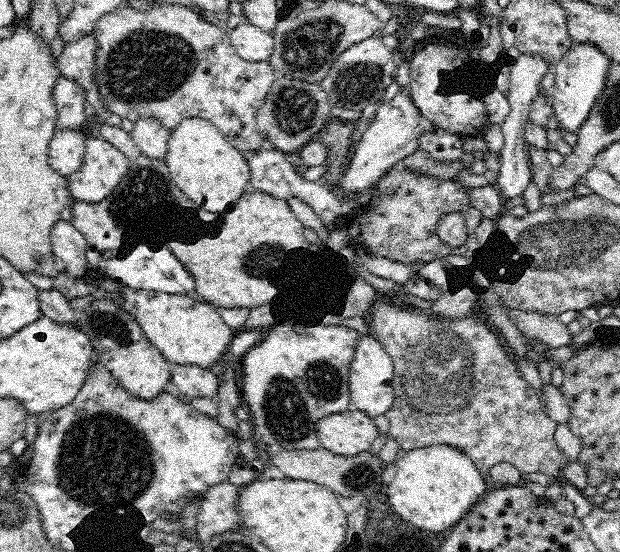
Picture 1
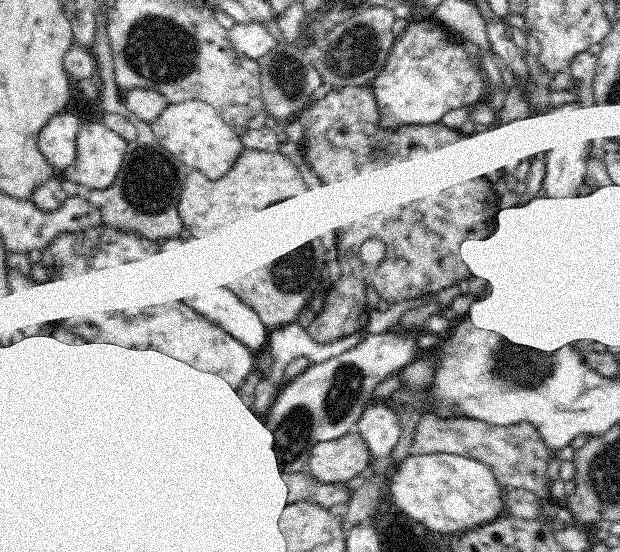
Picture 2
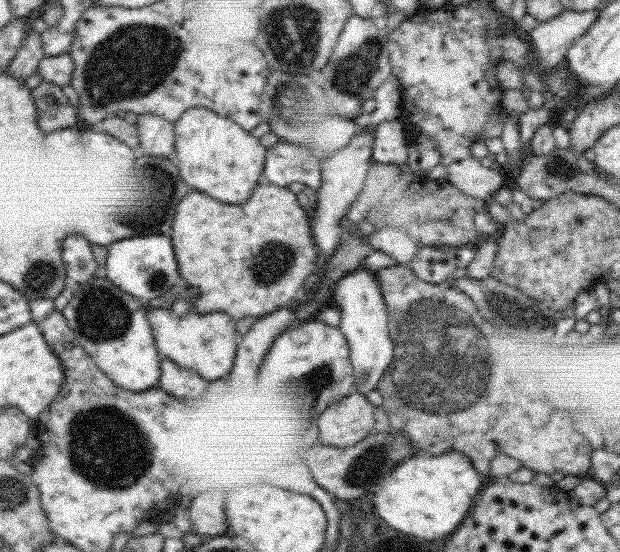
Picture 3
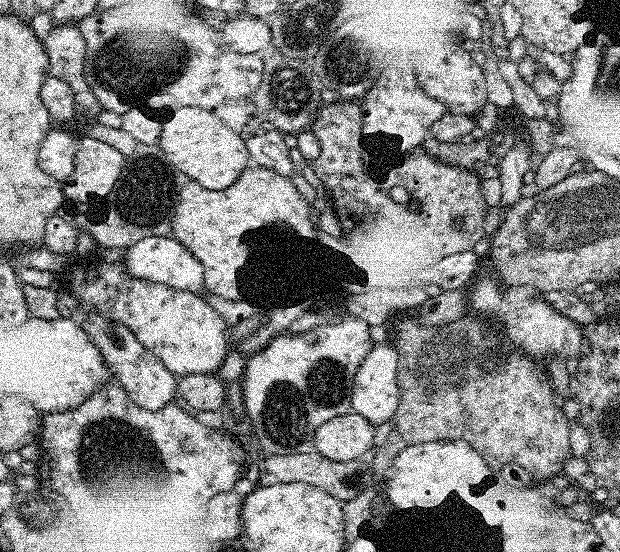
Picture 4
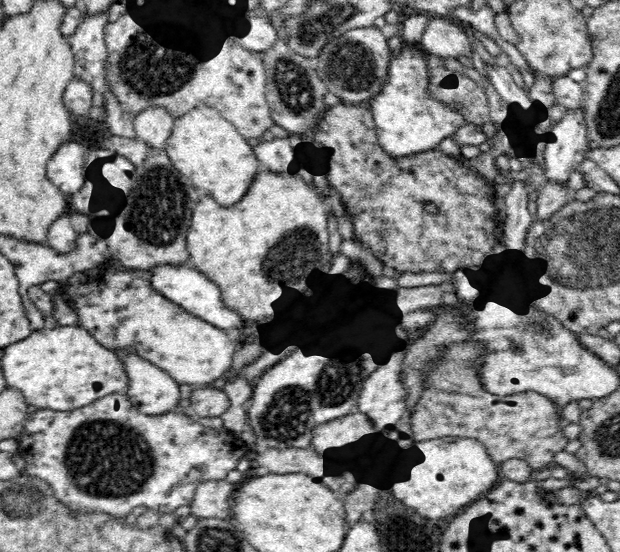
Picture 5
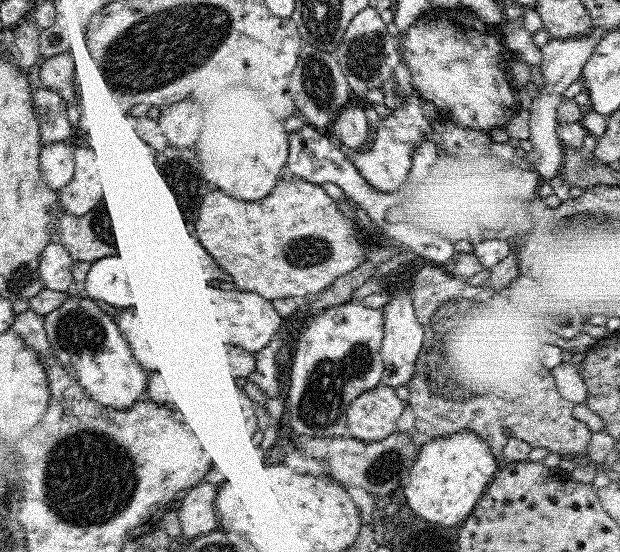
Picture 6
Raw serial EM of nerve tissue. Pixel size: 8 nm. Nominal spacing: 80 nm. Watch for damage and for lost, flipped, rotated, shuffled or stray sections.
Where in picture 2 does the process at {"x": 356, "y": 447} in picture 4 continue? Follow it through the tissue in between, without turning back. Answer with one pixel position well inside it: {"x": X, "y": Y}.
{"x": 341, "y": 459}

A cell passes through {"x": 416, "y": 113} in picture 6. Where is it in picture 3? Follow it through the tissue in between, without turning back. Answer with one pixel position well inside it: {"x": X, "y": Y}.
{"x": 344, "y": 174}

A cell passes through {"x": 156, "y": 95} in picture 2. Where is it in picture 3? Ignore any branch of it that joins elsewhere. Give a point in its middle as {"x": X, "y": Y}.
{"x": 157, "y": 137}

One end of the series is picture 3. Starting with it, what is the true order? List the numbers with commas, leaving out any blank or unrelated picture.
3, 6, 1, 4, 5, 2

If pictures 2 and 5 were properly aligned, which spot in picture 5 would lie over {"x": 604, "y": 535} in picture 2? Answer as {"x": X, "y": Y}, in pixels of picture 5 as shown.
{"x": 596, "y": 494}

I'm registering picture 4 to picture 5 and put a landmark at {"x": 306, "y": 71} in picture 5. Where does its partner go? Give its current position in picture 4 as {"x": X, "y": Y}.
{"x": 301, "y": 68}

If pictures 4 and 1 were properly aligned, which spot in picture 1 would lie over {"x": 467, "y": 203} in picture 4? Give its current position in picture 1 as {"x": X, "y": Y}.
{"x": 462, "y": 213}

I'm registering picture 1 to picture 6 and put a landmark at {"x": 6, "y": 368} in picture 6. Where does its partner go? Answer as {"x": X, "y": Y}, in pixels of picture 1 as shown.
{"x": 36, "y": 354}

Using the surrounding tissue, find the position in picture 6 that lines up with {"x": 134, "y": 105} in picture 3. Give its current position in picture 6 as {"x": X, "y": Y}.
{"x": 161, "y": 95}

